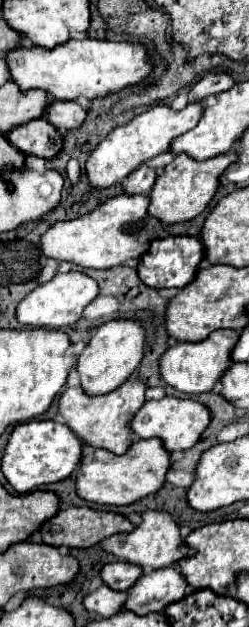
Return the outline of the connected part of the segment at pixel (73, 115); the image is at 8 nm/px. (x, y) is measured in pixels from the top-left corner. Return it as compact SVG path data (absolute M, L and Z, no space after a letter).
M53 100L47 108L45 108L45 118L61 132L79 128L85 120L87 112L77 104L77 102L63 102L63 100Z

